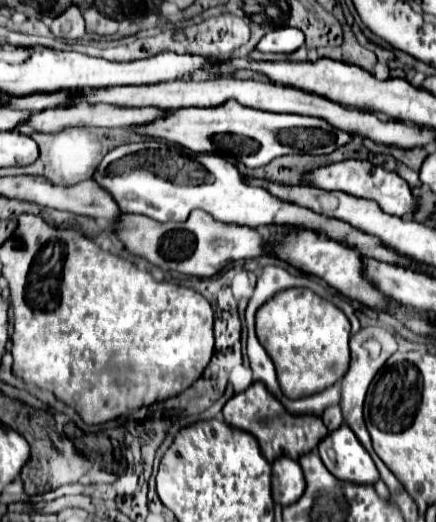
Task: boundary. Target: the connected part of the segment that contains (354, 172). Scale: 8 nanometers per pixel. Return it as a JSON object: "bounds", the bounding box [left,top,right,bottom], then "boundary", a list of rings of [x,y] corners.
{"bounds":[303,159,417,215],"boundary":[[[347,159],[341,163],[331,163],[325,167],[319,167],[311,173],[303,175],[303,181],[307,185],[319,187],[319,189],[327,189],[327,191],[345,191],[349,195],[361,197],[361,199],[371,199],[375,201],[385,213],[389,215],[411,215],[417,209],[417,203],[411,195],[409,185],[405,185],[405,181],[401,181],[401,177],[397,177],[397,173],[385,171],[369,161],[355,161],[355,159]]]}

